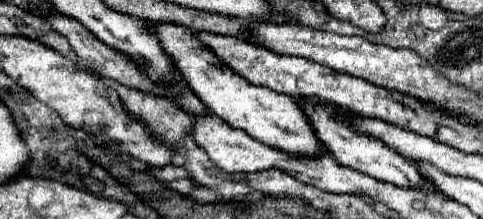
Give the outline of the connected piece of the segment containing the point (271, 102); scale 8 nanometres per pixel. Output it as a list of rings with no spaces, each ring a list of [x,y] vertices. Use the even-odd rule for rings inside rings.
[[[154,24],[154,30],[162,48],[190,84],[190,90],[210,112],[226,120],[232,128],[240,128],[256,140],[262,140],[262,144],[272,144],[272,148],[282,148],[282,152],[290,152],[294,156],[320,156],[326,152],[326,146],[318,140],[308,116],[292,96],[246,82],[242,76],[224,66],[208,48],[198,44],[188,28],[176,24]]]

